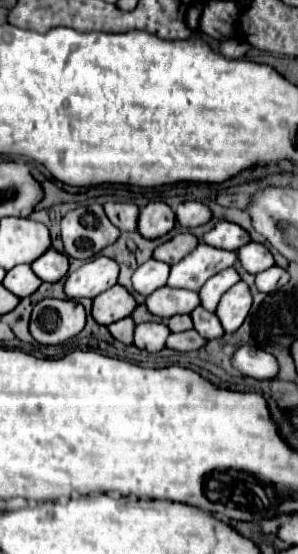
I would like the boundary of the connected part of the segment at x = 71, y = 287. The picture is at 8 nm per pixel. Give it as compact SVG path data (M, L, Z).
M99 255L67 275L65 293L71 299L81 299L81 297L95 299L109 287L117 285L117 277L119 277L119 265L113 259Z

